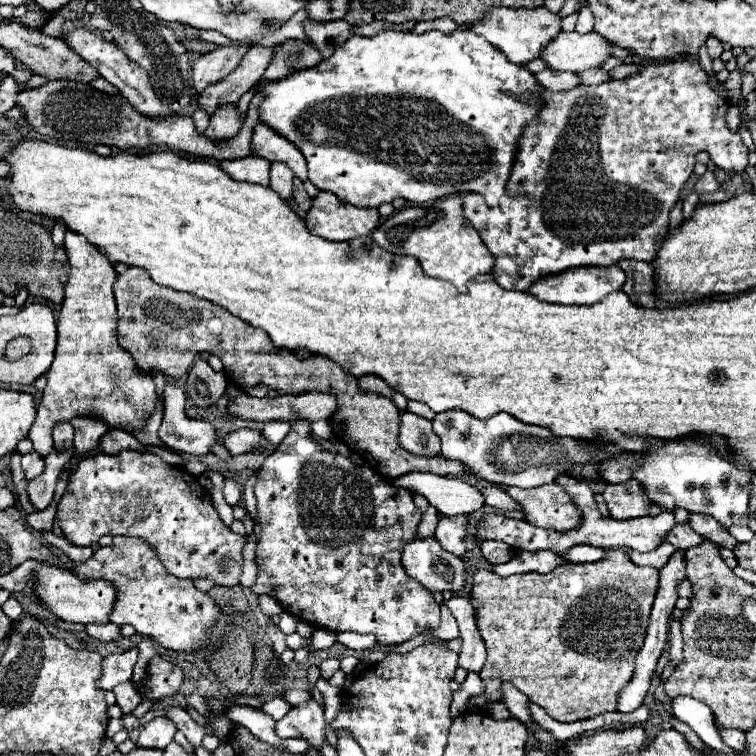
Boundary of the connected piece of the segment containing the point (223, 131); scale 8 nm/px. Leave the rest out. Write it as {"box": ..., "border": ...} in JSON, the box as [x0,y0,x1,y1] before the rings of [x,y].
{"box":[205,106,241,142],"border":[[[225,106],[217,110],[217,114],[213,114],[209,128],[205,130],[205,136],[211,138],[213,142],[223,142],[235,138],[239,128],[241,128],[241,118],[237,106]]]}

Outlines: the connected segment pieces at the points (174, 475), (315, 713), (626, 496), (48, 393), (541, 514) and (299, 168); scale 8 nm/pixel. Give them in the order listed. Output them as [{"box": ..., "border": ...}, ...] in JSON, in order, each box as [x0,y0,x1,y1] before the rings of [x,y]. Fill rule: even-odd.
[{"box":[55,450,245,586],"border":[[[123,450],[115,456],[97,454],[93,458],[85,458],[77,464],[73,476],[69,478],[69,486],[57,502],[55,520],[63,532],[63,536],[75,546],[89,546],[97,542],[101,536],[137,536],[143,538],[151,548],[155,548],[159,560],[165,570],[179,578],[211,578],[221,586],[235,586],[241,576],[241,548],[245,538],[233,534],[217,516],[211,494],[205,490],[195,476],[187,474],[179,466],[171,466],[163,462],[157,454]]]},{"box":[275,698,327,750],"border":[[[311,698],[293,706],[287,716],[277,722],[275,732],[279,738],[307,738],[313,748],[321,750],[327,736],[323,704]]]},{"box":[603,480,651,520],"border":[[[627,480],[623,484],[609,484],[607,490],[603,492],[605,504],[609,508],[609,514],[617,520],[627,520],[627,518],[637,518],[647,514],[651,502],[645,498],[645,492],[637,482]]]},{"box":[29,230,157,456],"border":[[[69,230],[65,232],[65,252],[71,274],[57,318],[55,360],[47,372],[47,386],[29,430],[29,440],[41,456],[47,456],[53,448],[51,428],[57,422],[83,414],[101,418],[109,426],[125,426],[127,432],[133,432],[149,420],[157,402],[153,376],[137,370],[131,354],[125,354],[117,342],[117,310],[111,288],[117,272],[113,264],[103,254],[97,254],[97,248],[89,246],[85,238]]]},{"box":[501,482,581,532],"border":[[[555,482],[533,490],[521,490],[515,486],[501,486],[501,488],[523,506],[529,524],[559,532],[575,530],[581,524],[581,512],[577,510],[575,502]]]},{"box":[251,124,307,180],"border":[[[257,124],[253,128],[251,152],[269,162],[283,162],[299,180],[307,180],[307,162],[303,154],[293,144],[285,142],[279,134],[273,134],[273,130],[269,130],[265,124]]]}]

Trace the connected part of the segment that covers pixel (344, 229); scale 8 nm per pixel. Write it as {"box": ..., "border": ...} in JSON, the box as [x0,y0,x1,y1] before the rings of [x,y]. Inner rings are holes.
{"box":[305,192,379,240],"border":[[[319,192],[305,216],[307,228],[325,240],[369,236],[379,224],[377,208],[359,208],[341,202],[331,192]]]}

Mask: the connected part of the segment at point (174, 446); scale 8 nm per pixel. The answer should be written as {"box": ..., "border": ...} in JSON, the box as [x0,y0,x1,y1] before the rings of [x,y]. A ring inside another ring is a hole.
{"box":[159,382,217,458],"border":[[[173,382],[165,384],[165,416],[159,428],[159,438],[171,450],[205,458],[209,454],[209,446],[217,442],[215,430],[209,422],[187,418],[185,400],[187,396],[179,386]]]}

